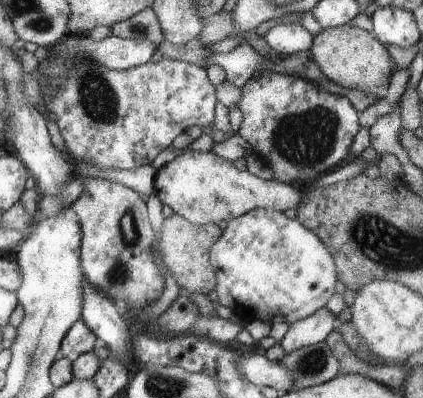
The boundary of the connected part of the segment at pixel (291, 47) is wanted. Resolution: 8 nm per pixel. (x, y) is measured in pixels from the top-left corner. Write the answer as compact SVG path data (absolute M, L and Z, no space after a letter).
M283 22L265 35L272 50L285 56L309 50L314 45L314 35L300 23Z

